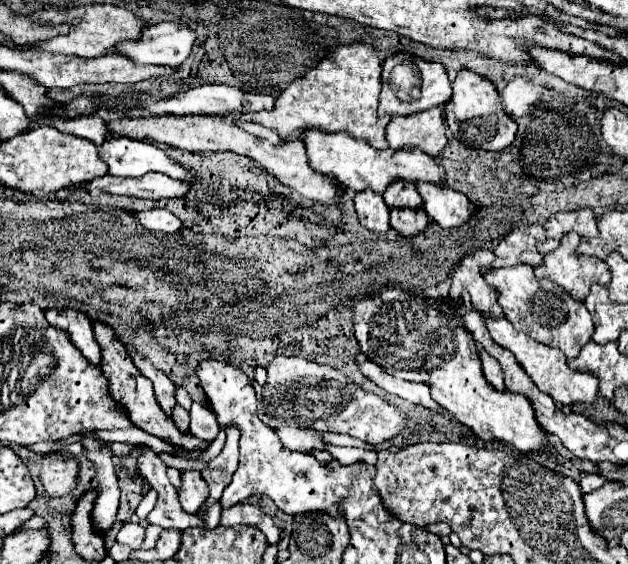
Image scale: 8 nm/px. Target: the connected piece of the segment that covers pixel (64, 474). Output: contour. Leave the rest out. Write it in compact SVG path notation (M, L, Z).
M50 453L42 461L40 479L46 489L46 495L52 491L66 495L76 485L76 475L78 475L78 463L74 459L68 459L66 455L56 457L54 453Z

